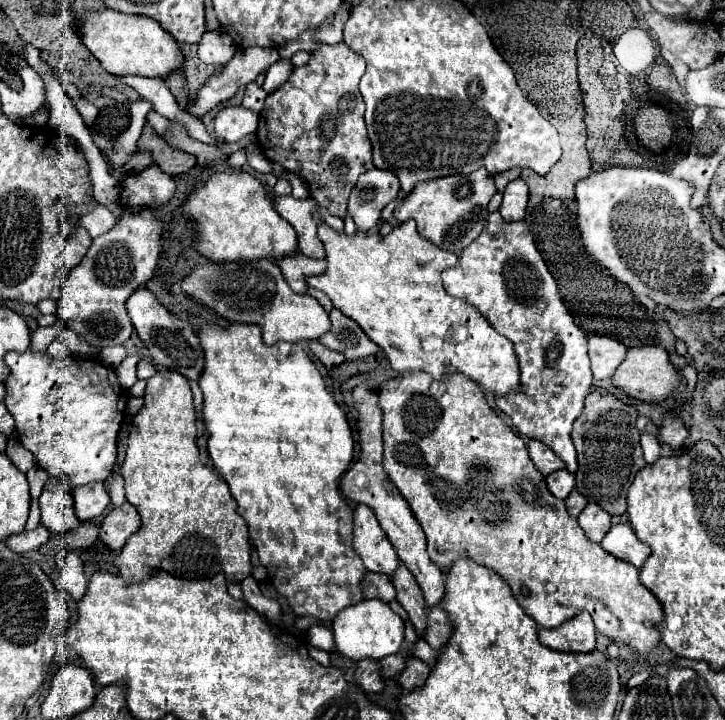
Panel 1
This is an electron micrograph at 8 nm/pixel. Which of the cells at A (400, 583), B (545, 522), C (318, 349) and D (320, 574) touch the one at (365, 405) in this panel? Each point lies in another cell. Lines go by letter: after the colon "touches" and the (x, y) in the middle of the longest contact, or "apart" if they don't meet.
A: touches (416, 582)
B: touches (396, 486)
C: apart
D: touches (339, 486)

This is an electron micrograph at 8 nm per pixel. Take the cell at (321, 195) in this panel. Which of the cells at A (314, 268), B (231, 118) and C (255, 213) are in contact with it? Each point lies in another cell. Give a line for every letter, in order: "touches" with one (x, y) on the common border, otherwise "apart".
A: apart
B: touches (257, 123)
C: apart

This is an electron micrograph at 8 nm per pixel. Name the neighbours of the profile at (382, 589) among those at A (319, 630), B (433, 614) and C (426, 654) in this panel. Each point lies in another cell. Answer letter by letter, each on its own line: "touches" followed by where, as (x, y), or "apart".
A: apart
B: apart
C: apart

